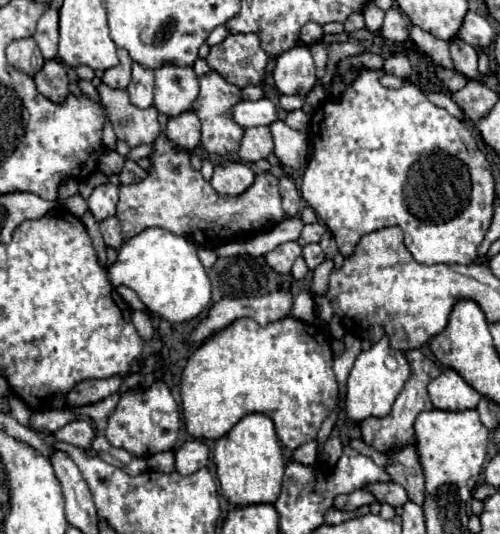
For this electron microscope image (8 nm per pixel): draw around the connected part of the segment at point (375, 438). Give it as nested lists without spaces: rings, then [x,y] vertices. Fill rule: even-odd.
[[[412,349],[406,355],[408,355],[408,361],[412,365],[412,375],[406,381],[402,393],[396,397],[396,401],[392,405],[392,411],[388,415],[384,415],[384,417],[368,417],[368,419],[364,419],[360,423],[360,431],[362,431],[364,443],[368,443],[370,447],[374,447],[380,453],[386,453],[386,451],[392,451],[392,449],[400,449],[404,445],[414,445],[414,441],[416,441],[414,421],[416,421],[418,413],[434,409],[434,405],[432,405],[432,401],[428,397],[426,387],[428,387],[428,383],[432,379],[436,379],[442,373],[442,369],[432,359],[428,359],[422,351],[418,351],[418,349]]]

